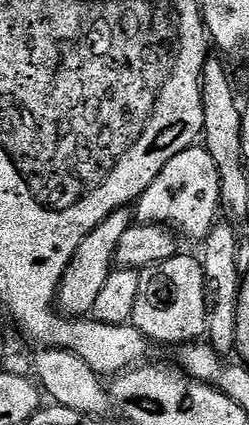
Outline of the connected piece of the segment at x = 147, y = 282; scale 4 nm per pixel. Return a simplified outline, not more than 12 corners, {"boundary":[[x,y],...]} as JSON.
{"boundary":[[201,258],[138,271],[132,326],[151,344],[207,334]]}

